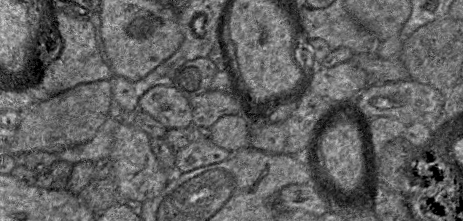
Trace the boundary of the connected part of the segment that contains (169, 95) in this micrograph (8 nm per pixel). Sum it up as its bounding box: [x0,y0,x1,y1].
[138,85,193,130]

